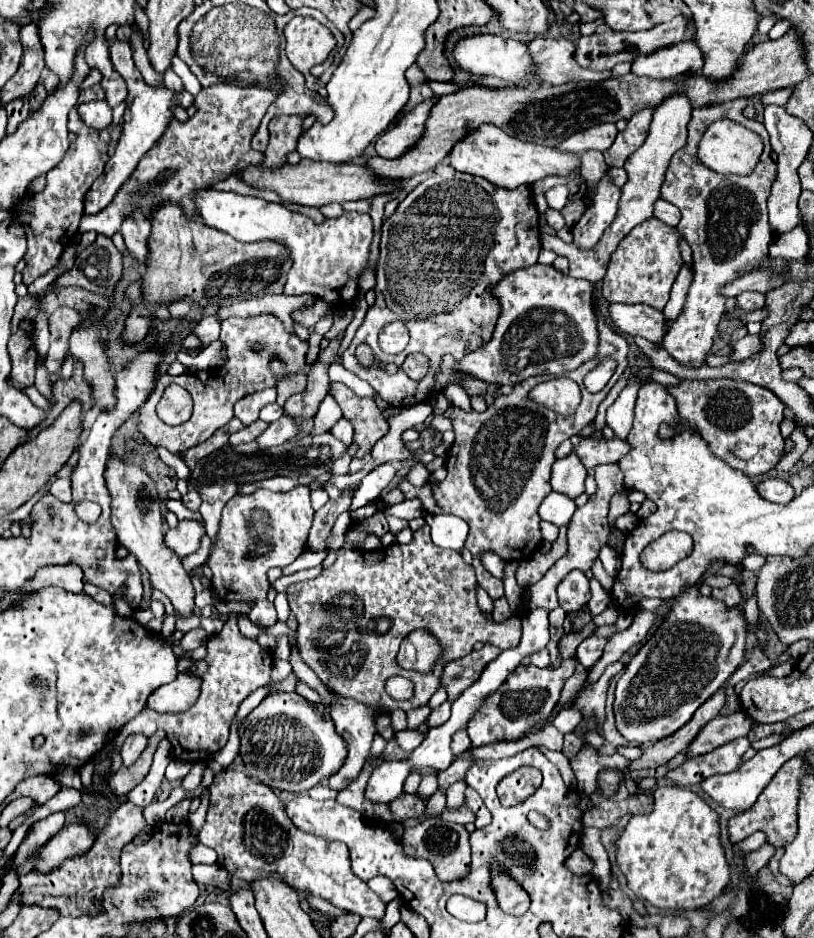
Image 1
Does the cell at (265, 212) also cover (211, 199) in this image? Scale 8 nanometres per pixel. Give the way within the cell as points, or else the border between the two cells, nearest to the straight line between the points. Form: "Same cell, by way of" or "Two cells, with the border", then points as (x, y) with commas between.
Same cell, by way of (252, 211)

